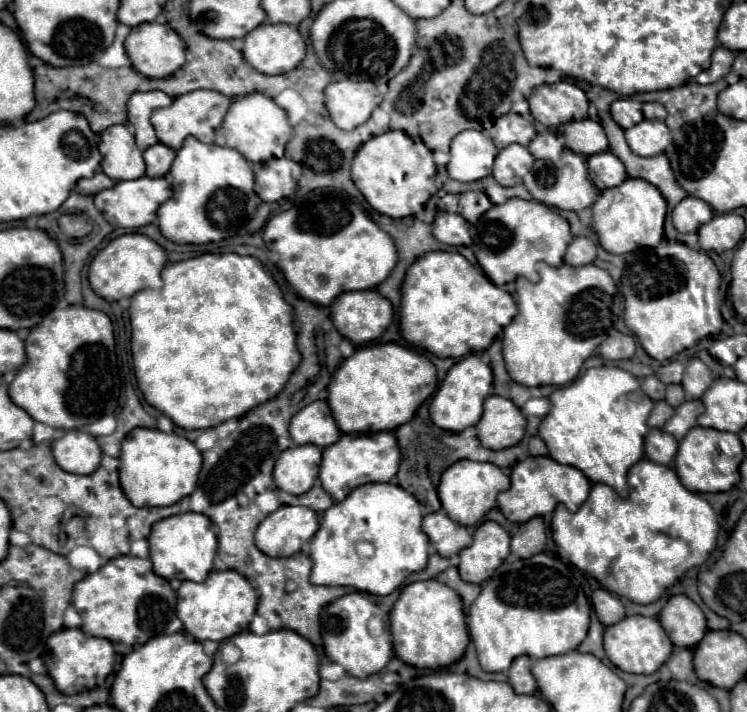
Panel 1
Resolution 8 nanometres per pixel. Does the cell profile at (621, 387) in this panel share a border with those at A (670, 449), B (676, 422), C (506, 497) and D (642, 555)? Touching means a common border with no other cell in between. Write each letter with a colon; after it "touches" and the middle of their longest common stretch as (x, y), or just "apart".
A: touches (643, 442)
B: apart
C: touches (571, 466)
D: touches (626, 481)

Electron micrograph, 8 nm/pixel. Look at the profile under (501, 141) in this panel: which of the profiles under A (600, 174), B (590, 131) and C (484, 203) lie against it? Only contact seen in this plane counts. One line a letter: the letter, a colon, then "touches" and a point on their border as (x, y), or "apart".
A: apart
B: apart
C: apart

